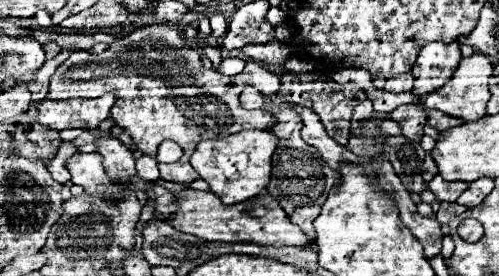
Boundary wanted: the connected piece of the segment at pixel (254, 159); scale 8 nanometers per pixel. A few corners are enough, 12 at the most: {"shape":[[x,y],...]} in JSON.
{"shape":[[277,137],[199,141],[191,165],[225,205],[267,187]]}

